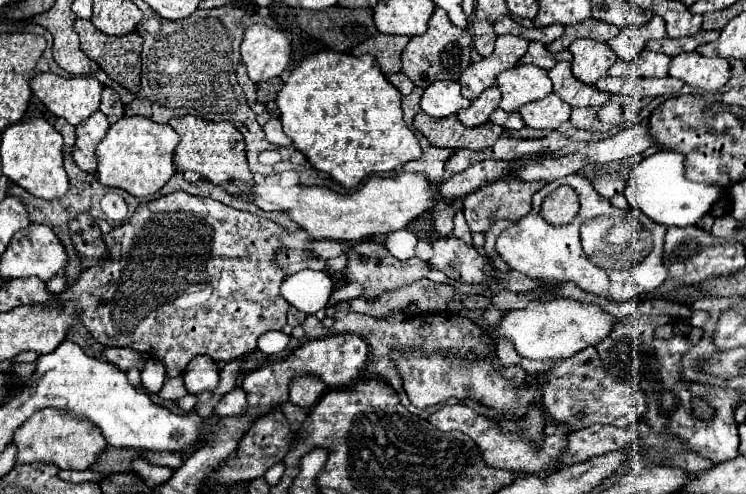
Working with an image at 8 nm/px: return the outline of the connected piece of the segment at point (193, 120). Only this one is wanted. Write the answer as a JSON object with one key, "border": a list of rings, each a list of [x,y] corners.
{"border":[[[194,115],[174,117],[168,123],[180,135],[180,143],[178,143],[176,153],[174,153],[176,169],[182,173],[184,171],[196,171],[206,181],[220,185],[230,195],[246,201],[246,197],[240,193],[248,193],[250,187],[254,185],[254,179],[252,179],[252,173],[250,173],[248,163],[246,163],[246,151],[244,151],[246,145],[242,143],[244,141],[242,133],[234,125],[230,125],[228,121],[212,123],[212,121],[204,121],[200,117],[194,117]]]}

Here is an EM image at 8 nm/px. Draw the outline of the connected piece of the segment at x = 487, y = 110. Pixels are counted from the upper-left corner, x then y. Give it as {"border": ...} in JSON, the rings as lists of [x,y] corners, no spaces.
{"border":[[[492,85],[480,97],[476,97],[468,109],[460,109],[458,119],[466,127],[484,125],[484,123],[488,123],[490,113],[498,107],[498,103],[500,103],[500,89],[496,85]]]}

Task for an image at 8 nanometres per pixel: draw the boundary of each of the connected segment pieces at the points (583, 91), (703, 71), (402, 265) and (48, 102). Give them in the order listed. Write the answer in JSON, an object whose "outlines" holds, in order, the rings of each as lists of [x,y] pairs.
{"outlines":[[[[558,61],[548,71],[548,75],[554,83],[554,93],[572,107],[590,107],[590,105],[600,107],[610,99],[608,93],[598,91],[594,85],[586,85],[586,83],[578,81],[570,71],[568,61]]],[[[696,51],[672,57],[670,75],[708,93],[720,91],[730,79],[730,63],[722,57],[704,57]]],[[[360,241],[356,245],[352,245],[350,249],[350,255],[348,255],[348,265],[344,269],[344,275],[346,275],[346,281],[348,283],[360,283],[364,285],[366,289],[366,297],[376,297],[376,295],[382,295],[384,291],[390,291],[390,289],[398,289],[402,285],[408,285],[408,283],[414,283],[422,277],[428,275],[428,265],[426,261],[414,257],[414,259],[408,259],[408,261],[398,261],[394,255],[390,255],[390,251],[380,245],[380,243],[374,243],[374,241]]],[[[36,73],[30,81],[32,93],[56,117],[78,125],[100,107],[102,83],[96,77],[60,77],[54,73]]]]}

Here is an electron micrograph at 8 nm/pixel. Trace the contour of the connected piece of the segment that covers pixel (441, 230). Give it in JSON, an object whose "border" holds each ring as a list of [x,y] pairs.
{"border":[[[462,197],[458,201],[454,201],[452,205],[448,205],[446,209],[438,209],[432,217],[432,231],[438,235],[438,237],[448,237],[452,233],[452,217],[456,211],[462,209]]]}

